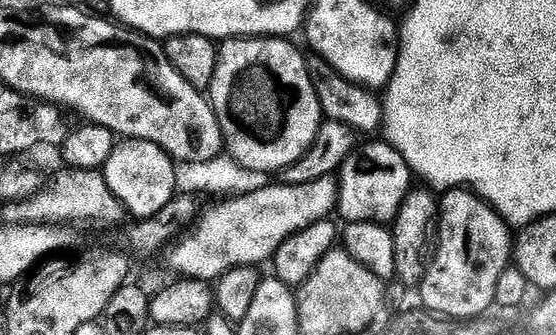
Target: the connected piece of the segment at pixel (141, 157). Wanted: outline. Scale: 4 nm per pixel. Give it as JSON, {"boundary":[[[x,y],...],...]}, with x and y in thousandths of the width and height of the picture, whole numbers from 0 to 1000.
{"boundary":[[[230,418],[209,427],[203,460],[182,510],[196,543],[196,567],[228,618],[230,636],[245,660],[284,639],[318,582],[315,561],[317,481],[290,436],[259,418]]]}

